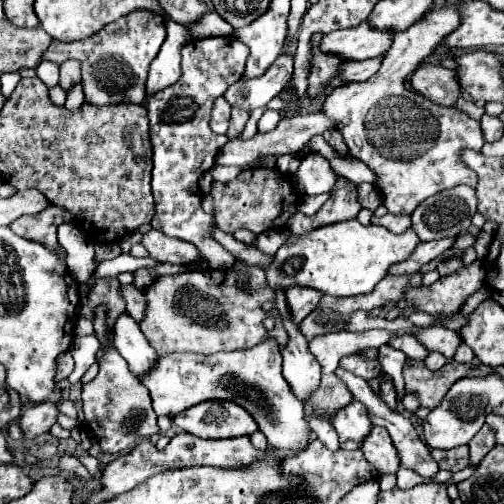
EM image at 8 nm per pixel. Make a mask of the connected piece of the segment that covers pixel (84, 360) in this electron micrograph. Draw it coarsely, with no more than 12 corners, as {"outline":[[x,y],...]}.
{"outline":[[91,335],[77,337],[71,345],[75,369],[67,377],[81,383],[87,367],[97,361],[99,342]]}

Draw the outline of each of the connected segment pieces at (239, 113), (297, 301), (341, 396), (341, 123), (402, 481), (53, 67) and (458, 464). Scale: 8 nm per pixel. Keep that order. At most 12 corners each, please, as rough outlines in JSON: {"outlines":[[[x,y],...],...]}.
{"outlines":[[[232,107],[227,137],[243,131],[250,115]],[[291,285],[287,303],[295,323],[315,311],[323,297],[311,287]],[[335,373],[321,385],[305,405],[305,419],[317,411],[329,421],[353,401],[351,391]],[[461,11],[395,33],[373,79],[323,111],[393,215],[477,185],[479,121],[403,87]],[[400,466],[396,485],[402,490],[431,482],[414,471]],[[43,60],[37,76],[47,87],[59,83],[59,65]],[[469,449],[435,451],[441,469],[455,473],[469,465]]]}

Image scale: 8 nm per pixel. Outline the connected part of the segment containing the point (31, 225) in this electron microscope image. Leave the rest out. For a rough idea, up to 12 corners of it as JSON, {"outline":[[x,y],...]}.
{"outline":[[49,204],[37,215],[23,215],[11,231],[41,243],[65,261],[57,227],[71,215]]}

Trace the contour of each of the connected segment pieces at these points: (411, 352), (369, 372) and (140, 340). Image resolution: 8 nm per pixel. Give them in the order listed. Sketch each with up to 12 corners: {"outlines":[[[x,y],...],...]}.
{"outlines":[[[409,335],[391,337],[387,345],[411,359],[425,359],[427,349]],[[357,355],[341,359],[341,369],[373,379],[381,373],[379,361],[359,359]],[[125,313],[113,343],[139,381],[159,359],[139,325]]]}

